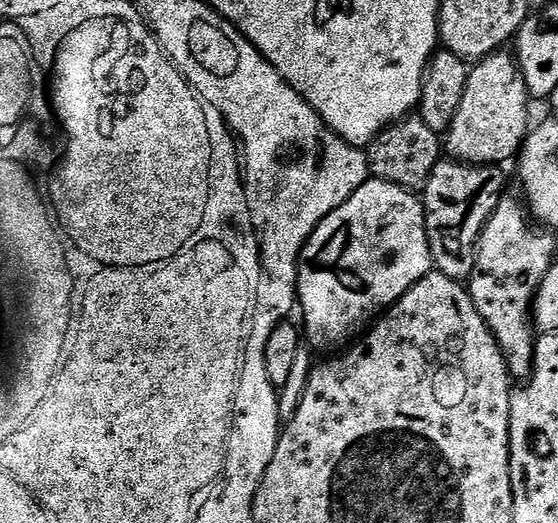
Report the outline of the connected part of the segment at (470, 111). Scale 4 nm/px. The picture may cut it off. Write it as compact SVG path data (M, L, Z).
M508 52L489 54L469 69L462 105L458 107L458 116L454 116L454 124L446 135L449 159L467 162L470 166L495 166L519 155L530 129L530 95L515 57L504 53Z

